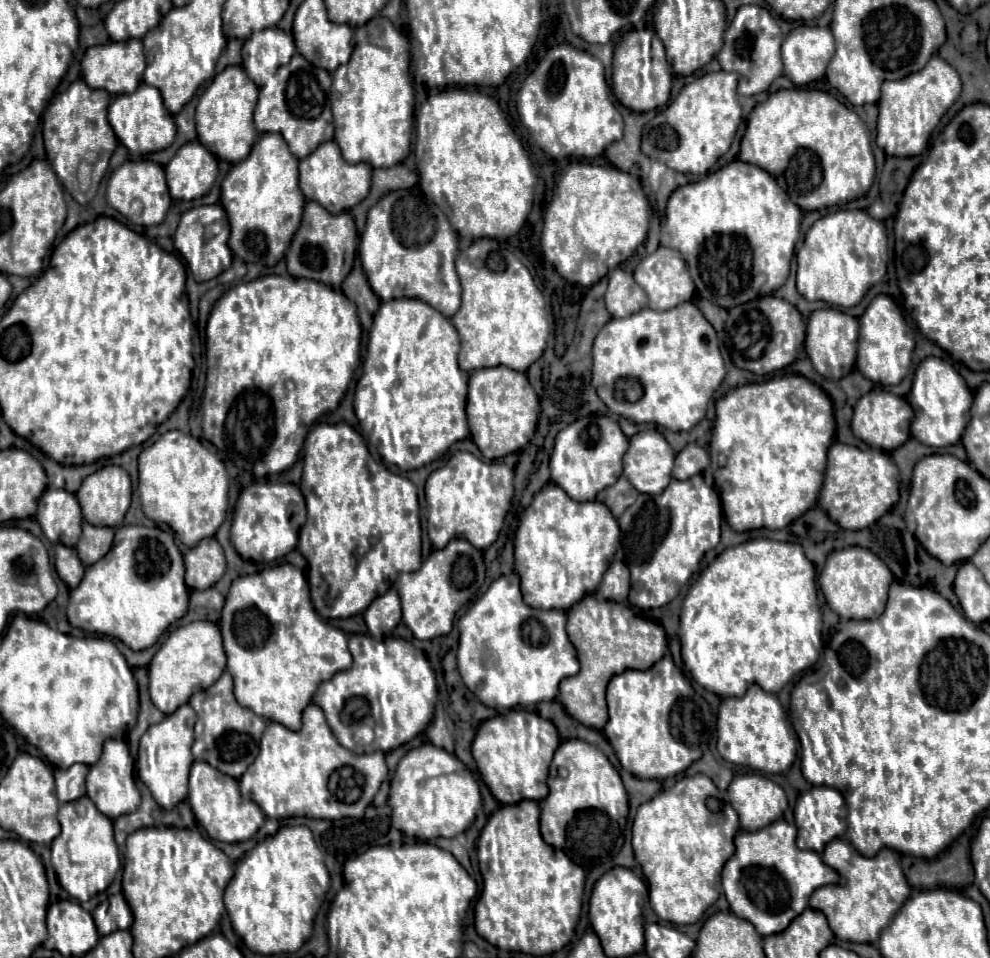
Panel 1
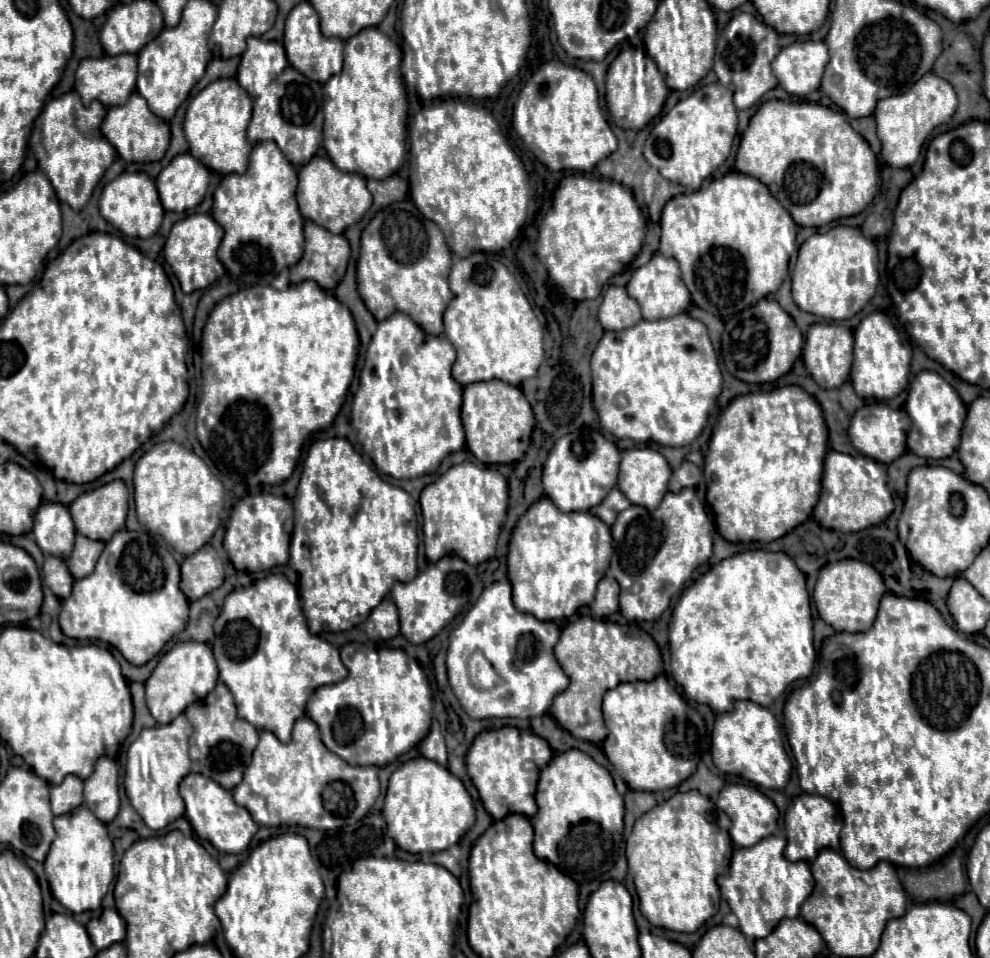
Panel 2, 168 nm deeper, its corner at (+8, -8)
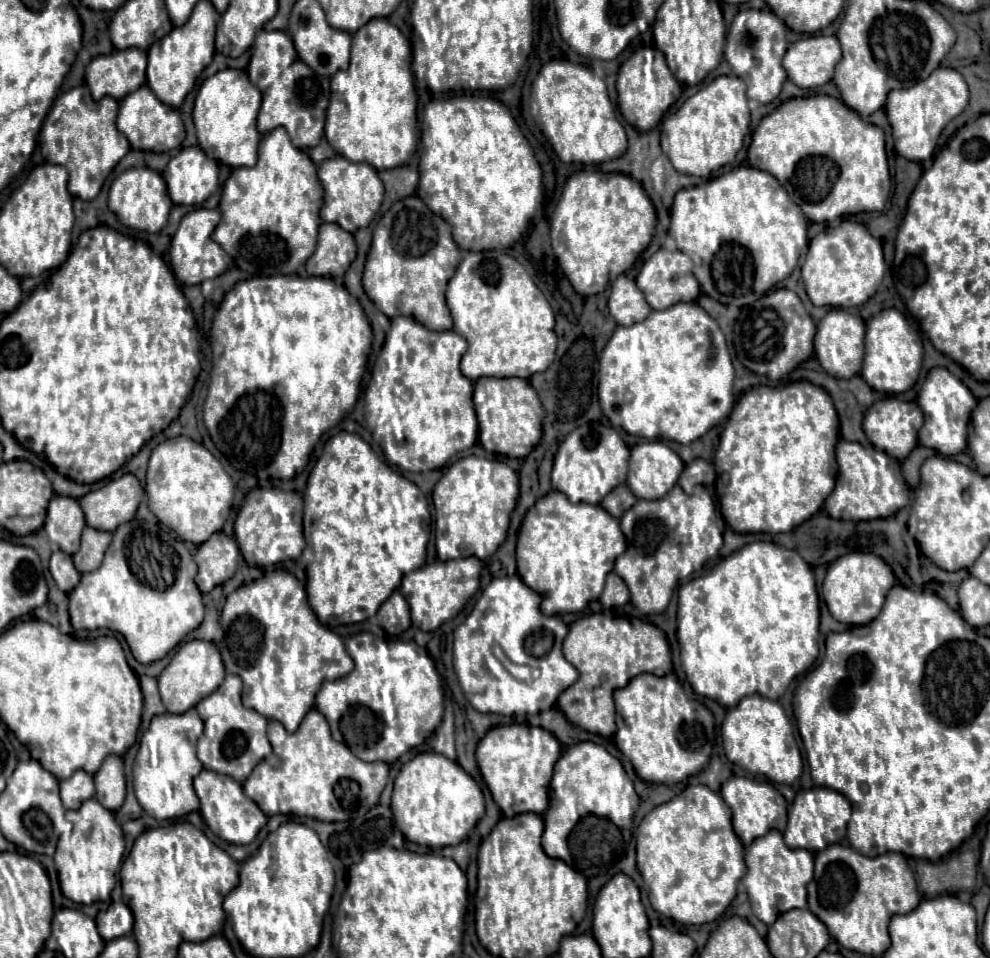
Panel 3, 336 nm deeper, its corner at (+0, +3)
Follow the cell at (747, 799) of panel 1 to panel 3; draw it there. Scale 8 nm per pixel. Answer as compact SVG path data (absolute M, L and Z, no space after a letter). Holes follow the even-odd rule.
M731 777L721 787L721 797L733 811L733 829L743 845L749 845L753 839L765 835L771 829L783 831L787 819L787 803L783 795L767 781L757 781L749 777Z

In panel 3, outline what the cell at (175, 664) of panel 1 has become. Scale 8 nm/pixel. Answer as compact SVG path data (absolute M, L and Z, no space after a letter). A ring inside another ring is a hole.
M195 639L195 641L183 643L173 655L171 663L161 671L157 679L161 701L169 713L185 713L187 709L195 707L205 695L213 693L223 683L223 677L225 677L225 665L223 665L221 653L211 641Z

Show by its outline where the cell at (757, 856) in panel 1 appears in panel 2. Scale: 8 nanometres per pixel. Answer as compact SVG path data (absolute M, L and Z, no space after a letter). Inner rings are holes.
M769 836L751 848L737 848L733 852L727 876L719 876L721 896L729 902L739 918L741 932L747 938L765 938L783 918L797 918L801 904L813 890L813 876L807 862L789 862L783 856L785 838Z

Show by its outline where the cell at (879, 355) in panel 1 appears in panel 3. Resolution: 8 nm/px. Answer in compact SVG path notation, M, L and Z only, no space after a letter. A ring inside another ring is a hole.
M883 309L867 321L865 333L865 359L861 377L875 391L883 393L903 393L911 389L919 377L923 361L923 345L919 333L907 323L905 315L897 309Z

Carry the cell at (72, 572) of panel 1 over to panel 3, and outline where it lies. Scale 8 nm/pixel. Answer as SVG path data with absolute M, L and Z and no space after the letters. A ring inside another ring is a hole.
M57 549L51 555L51 563L49 563L49 571L57 583L57 587L65 593L73 591L81 579L81 573L73 567L73 559L71 555L65 555L65 551Z

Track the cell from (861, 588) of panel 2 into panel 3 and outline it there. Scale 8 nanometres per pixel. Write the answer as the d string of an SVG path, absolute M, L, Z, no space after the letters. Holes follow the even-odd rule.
M849 553L849 555L843 555L841 559L835 559L829 565L821 593L831 615L837 621L847 625L867 625L879 615L885 603L885 595L893 585L895 585L895 575L879 555Z

